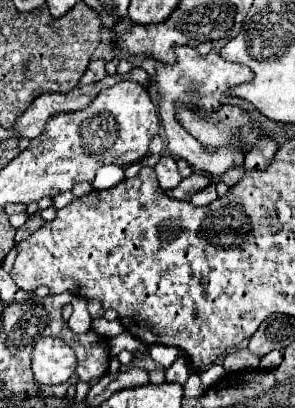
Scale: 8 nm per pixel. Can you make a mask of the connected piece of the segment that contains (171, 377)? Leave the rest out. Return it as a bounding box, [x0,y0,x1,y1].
[165,356,193,384]

